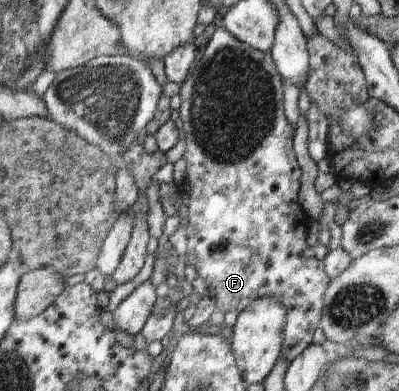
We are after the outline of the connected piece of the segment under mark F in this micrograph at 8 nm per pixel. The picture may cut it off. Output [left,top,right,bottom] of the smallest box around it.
[181,25,331,362]

